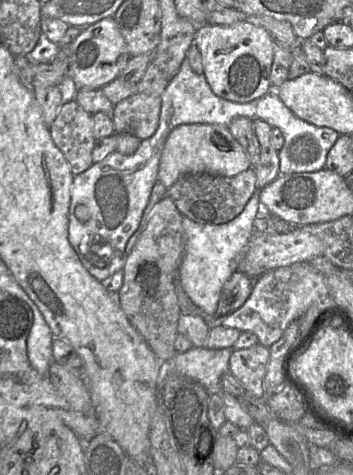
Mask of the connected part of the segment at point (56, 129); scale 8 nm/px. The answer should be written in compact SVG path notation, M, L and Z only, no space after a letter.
M75 100L61 105L49 131L74 176L93 164L92 150L96 140L93 136L93 118Z

